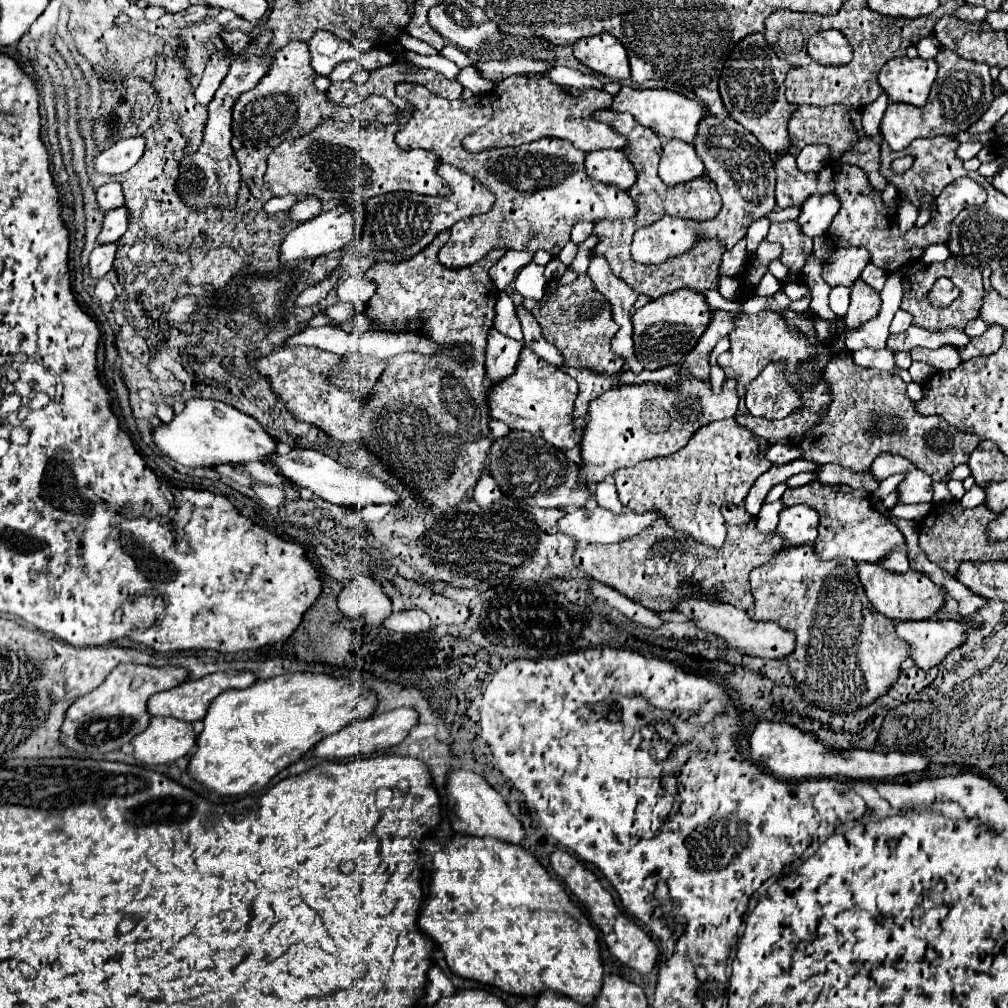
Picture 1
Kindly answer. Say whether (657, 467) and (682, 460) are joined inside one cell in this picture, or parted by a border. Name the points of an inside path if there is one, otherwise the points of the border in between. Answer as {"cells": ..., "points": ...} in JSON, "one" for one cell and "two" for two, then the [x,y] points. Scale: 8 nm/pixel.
{"cells":"one","points":[[656,472]]}

